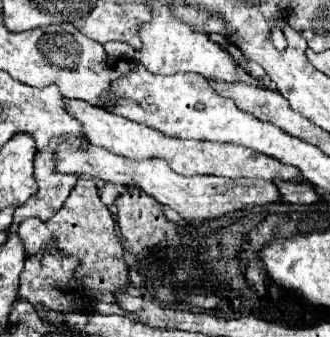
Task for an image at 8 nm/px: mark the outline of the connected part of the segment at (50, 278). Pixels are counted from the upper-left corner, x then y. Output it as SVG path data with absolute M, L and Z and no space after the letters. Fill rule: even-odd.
M55 239L47 241L45 247L41 247L39 253L31 255L25 271L21 275L21 285L19 285L19 297L27 299L35 307L45 307L55 313L93 313L93 303L91 295L83 289L83 283L75 279L75 271L79 267L79 259L73 255L67 255L57 249Z

